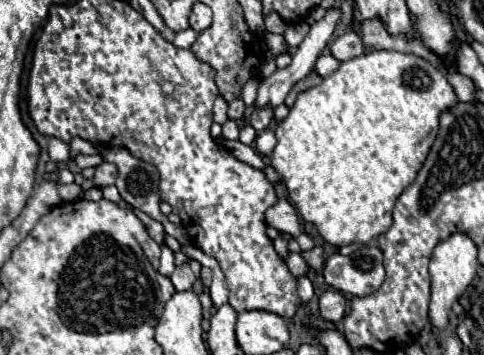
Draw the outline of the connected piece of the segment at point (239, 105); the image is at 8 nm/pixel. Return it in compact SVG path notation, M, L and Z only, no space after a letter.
M234 98L234 100L230 102L230 108L228 108L228 118L240 120L240 118L244 116L244 110L246 110L246 106L244 106L242 98Z

